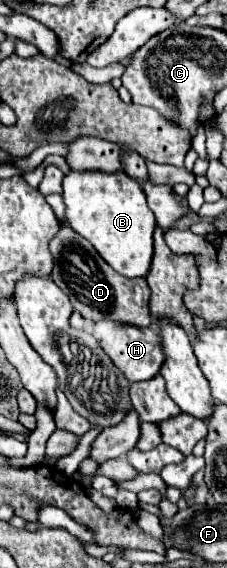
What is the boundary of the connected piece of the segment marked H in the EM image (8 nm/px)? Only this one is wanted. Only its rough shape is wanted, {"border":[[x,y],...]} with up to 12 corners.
{"border":[[95,323],[93,335],[131,383],[165,363],[155,327]]}

